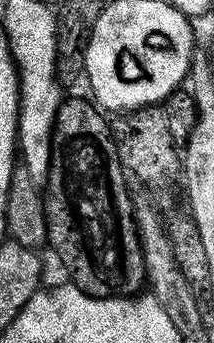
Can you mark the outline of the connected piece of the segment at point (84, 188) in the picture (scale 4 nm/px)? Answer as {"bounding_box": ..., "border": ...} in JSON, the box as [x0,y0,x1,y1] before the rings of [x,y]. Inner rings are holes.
{"bounding_box":[44,96,147,297],"border":[[[67,96],[61,107],[58,108],[56,115],[56,123],[52,131],[52,155],[50,156],[50,174],[46,176],[46,183],[44,186],[44,204],[46,213],[47,225],[47,242],[49,248],[54,248],[56,256],[62,260],[64,268],[70,272],[69,280],[78,288],[82,289],[88,295],[93,297],[132,297],[139,292],[140,287],[143,288],[147,284],[144,255],[141,249],[141,240],[138,238],[138,229],[134,221],[135,202],[130,202],[130,189],[126,186],[126,179],[128,180],[128,173],[118,159],[117,147],[114,145],[114,139],[110,134],[110,121],[104,116],[103,110],[99,108],[93,100],[87,99],[85,101],[82,97]]]}

